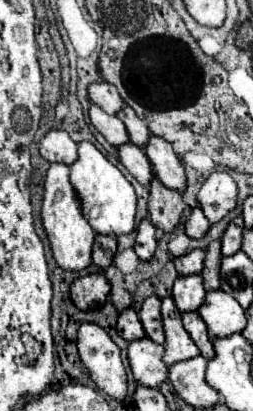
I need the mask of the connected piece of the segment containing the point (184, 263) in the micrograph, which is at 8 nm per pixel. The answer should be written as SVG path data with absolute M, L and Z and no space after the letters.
M193 249L181 257L175 257L175 267L179 275L193 275L193 273L201 273L203 269L203 257L205 253L201 249Z

